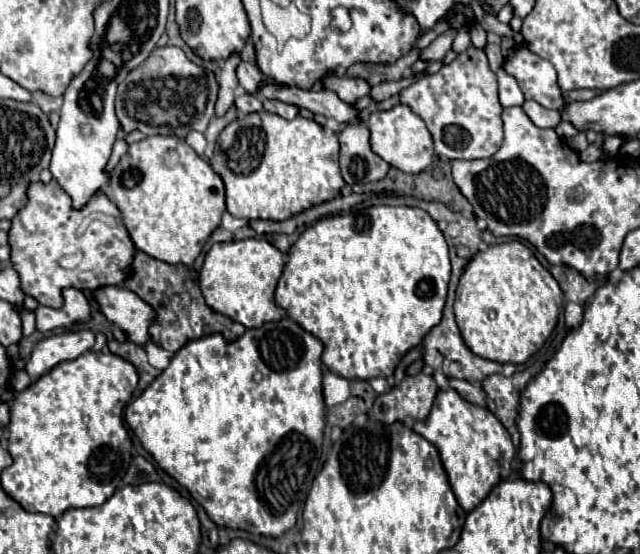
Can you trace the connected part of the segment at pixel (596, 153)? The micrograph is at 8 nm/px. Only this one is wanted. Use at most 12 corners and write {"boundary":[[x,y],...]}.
{"boundary":[[602,141],[588,145],[580,153],[584,161],[602,159]]}

